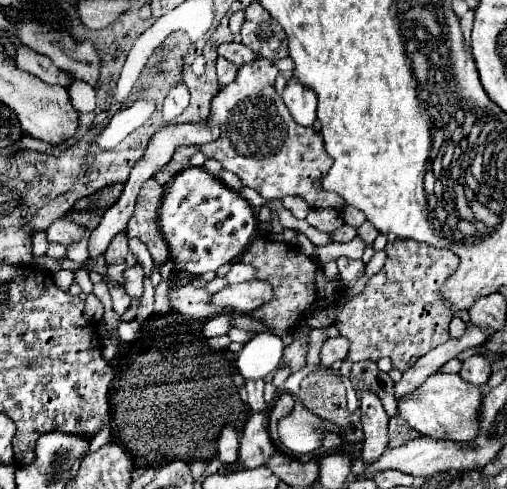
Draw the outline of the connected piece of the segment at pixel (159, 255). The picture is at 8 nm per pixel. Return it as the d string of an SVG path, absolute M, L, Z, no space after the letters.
M154 180L144 182L144 186L138 192L136 210L126 228L126 236L140 238L150 250L156 264L164 264L168 260L168 246L160 236L160 228L158 228L158 206L162 194L164 188L158 182Z

